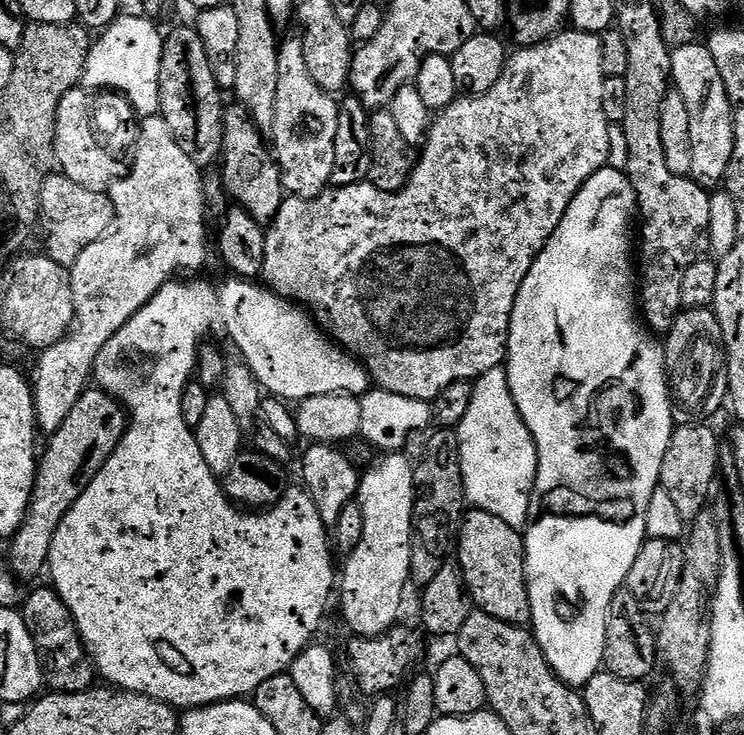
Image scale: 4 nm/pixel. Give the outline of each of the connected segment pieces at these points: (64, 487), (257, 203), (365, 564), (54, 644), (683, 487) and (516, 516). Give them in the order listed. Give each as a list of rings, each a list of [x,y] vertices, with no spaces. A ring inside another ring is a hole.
[[[92,386],[80,395],[78,402],[74,402],[70,414],[66,414],[66,422],[62,422],[60,429],[51,433],[49,440],[52,441],[48,444],[48,453],[45,456],[43,453],[38,460],[36,486],[32,491],[32,501],[28,507],[28,513],[18,534],[11,537],[10,540],[10,544],[12,544],[10,564],[17,577],[25,576],[26,579],[32,580],[40,571],[43,573],[47,569],[50,546],[54,546],[54,534],[58,534],[58,526],[62,526],[62,518],[66,518],[66,514],[74,506],[74,502],[78,502],[78,498],[82,498],[86,486],[90,486],[92,479],[100,473],[102,466],[112,457],[112,451],[119,446],[128,421],[125,405],[99,387]]]
[[[232,102],[224,110],[224,188],[235,203],[244,208],[262,225],[267,225],[278,214],[286,198],[280,168],[265,133],[252,121],[250,110],[239,102]]]
[[[388,454],[373,466],[369,472],[365,471],[360,478],[360,494],[358,503],[362,510],[362,518],[366,518],[366,526],[362,530],[362,542],[358,542],[358,546],[347,557],[348,560],[344,564],[344,581],[339,581],[338,584],[338,600],[340,596],[340,608],[344,611],[344,620],[353,629],[351,630],[358,636],[382,636],[384,633],[390,631],[397,623],[396,620],[400,616],[400,603],[404,600],[404,587],[407,586],[408,580],[412,576],[412,546],[414,543],[414,533],[412,531],[412,515],[414,514],[414,502],[416,501],[416,474],[414,471],[413,461],[408,461],[404,454]]]
[[[45,586],[34,589],[29,596],[27,593],[22,604],[22,615],[30,630],[30,638],[34,638],[40,669],[44,671],[45,685],[52,692],[86,692],[93,687],[98,676],[96,665],[88,655],[66,602],[62,602],[55,588]]]
[[[707,423],[682,424],[673,431],[670,446],[666,450],[666,458],[662,458],[662,474],[660,487],[670,494],[670,502],[674,502],[674,510],[678,510],[681,521],[697,520],[705,511],[708,495],[712,492],[712,483],[718,480],[720,467],[720,449],[722,441]]]
[[[495,368],[475,381],[470,410],[458,429],[464,499],[473,509],[502,518],[506,526],[527,529],[532,491],[536,485],[536,443],[514,402],[507,371]]]

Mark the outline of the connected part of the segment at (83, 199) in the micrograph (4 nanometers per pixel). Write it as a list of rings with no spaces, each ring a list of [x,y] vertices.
[[[63,174],[49,175],[40,195],[40,215],[42,232],[48,235],[46,255],[66,269],[94,242],[101,240],[107,232],[111,232],[116,223],[116,211],[112,205],[112,197],[108,192],[86,190],[86,186],[78,186],[78,182],[70,182]]]

